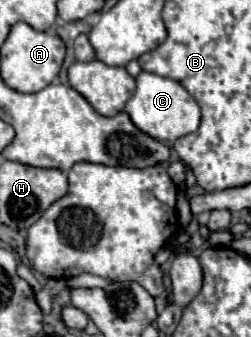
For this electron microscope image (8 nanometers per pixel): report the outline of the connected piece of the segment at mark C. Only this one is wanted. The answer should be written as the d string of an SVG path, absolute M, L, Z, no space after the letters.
M141 72L137 78L137 90L129 98L125 112L129 114L131 122L151 138L157 138L159 142L173 144L181 136L187 136L199 128L201 122L201 110L193 96L175 80L163 78L151 72Z

